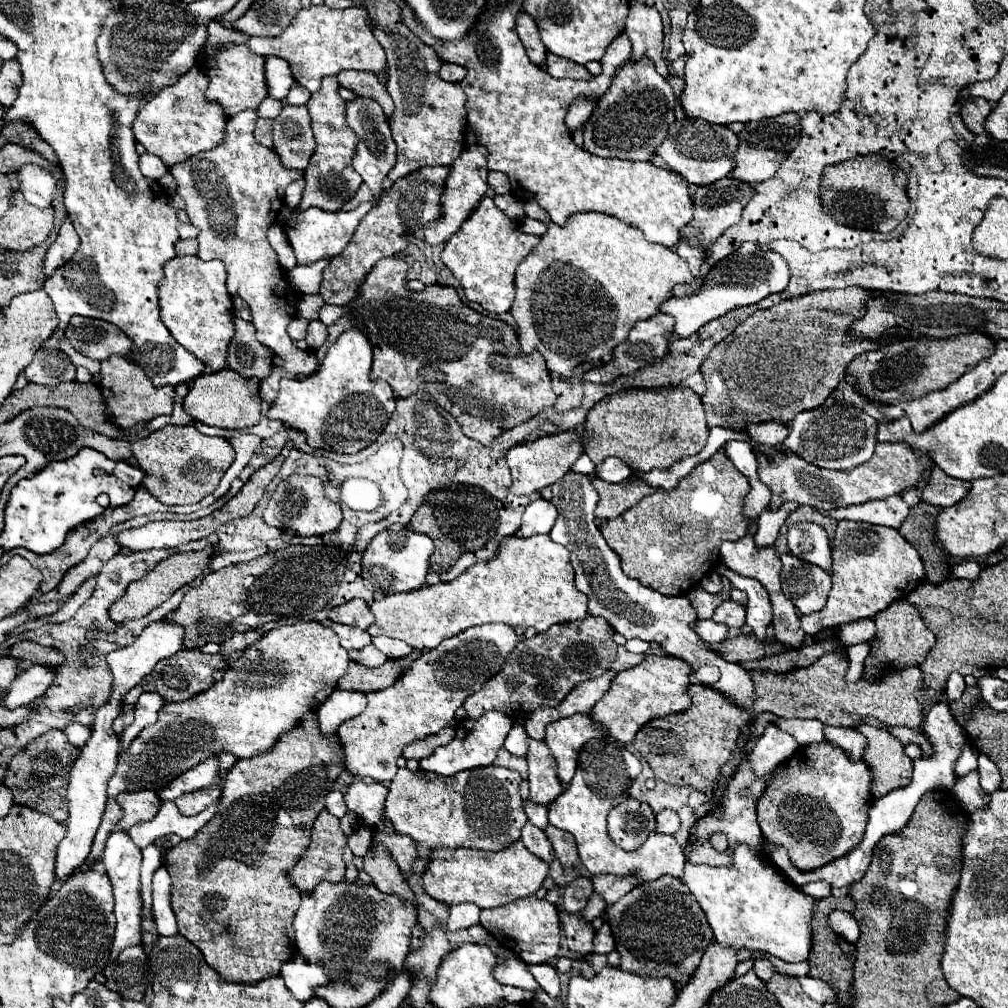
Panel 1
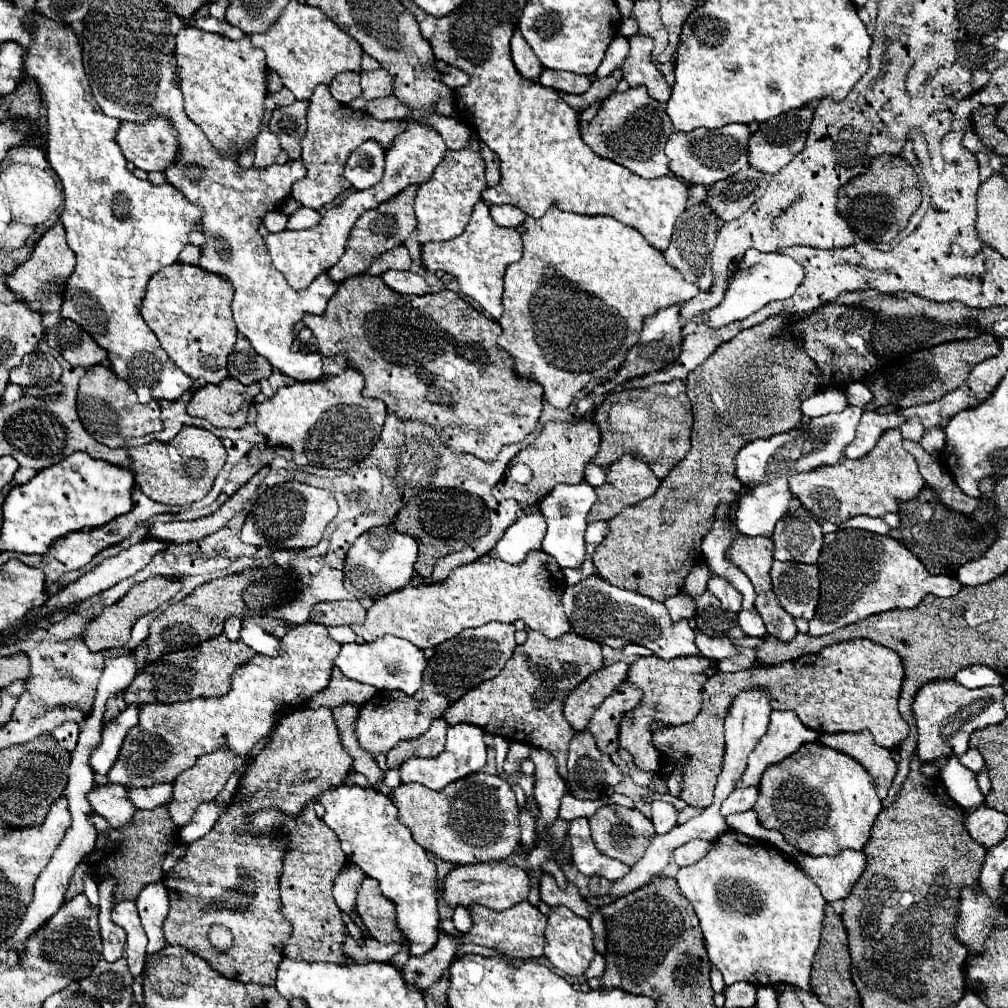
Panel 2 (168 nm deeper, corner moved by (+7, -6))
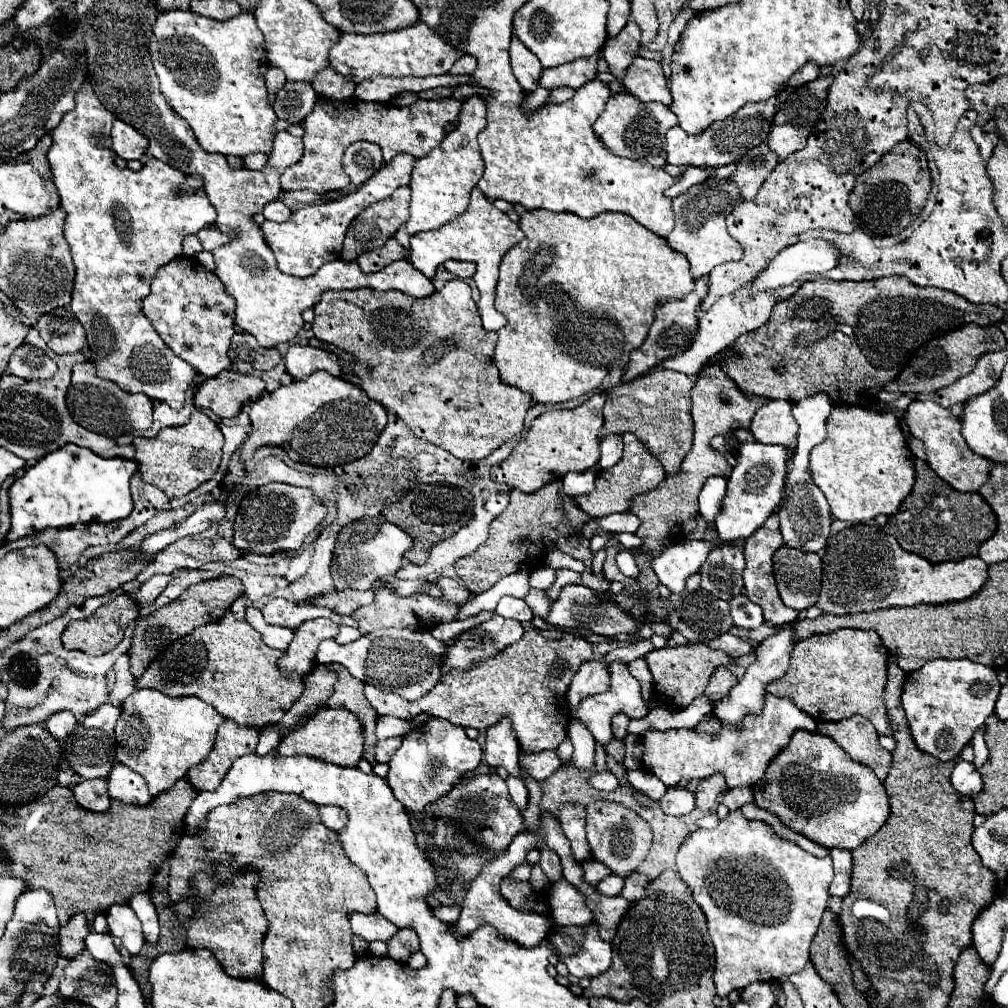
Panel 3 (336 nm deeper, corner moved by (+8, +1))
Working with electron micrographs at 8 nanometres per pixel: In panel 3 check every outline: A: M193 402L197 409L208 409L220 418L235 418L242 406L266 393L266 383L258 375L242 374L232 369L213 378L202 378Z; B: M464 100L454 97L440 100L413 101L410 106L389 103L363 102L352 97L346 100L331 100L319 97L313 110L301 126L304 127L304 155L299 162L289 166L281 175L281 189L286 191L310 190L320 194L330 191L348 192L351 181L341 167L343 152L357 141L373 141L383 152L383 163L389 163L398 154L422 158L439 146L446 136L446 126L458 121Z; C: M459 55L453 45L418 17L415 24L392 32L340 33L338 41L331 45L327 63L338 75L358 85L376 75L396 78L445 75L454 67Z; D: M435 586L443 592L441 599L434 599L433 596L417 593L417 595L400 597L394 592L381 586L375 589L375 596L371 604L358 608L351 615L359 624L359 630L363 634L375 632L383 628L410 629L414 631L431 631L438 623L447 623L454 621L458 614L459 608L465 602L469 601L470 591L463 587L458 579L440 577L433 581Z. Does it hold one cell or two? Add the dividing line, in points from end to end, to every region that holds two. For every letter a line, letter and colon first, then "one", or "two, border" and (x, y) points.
A: one
B: one
C: one
D: one

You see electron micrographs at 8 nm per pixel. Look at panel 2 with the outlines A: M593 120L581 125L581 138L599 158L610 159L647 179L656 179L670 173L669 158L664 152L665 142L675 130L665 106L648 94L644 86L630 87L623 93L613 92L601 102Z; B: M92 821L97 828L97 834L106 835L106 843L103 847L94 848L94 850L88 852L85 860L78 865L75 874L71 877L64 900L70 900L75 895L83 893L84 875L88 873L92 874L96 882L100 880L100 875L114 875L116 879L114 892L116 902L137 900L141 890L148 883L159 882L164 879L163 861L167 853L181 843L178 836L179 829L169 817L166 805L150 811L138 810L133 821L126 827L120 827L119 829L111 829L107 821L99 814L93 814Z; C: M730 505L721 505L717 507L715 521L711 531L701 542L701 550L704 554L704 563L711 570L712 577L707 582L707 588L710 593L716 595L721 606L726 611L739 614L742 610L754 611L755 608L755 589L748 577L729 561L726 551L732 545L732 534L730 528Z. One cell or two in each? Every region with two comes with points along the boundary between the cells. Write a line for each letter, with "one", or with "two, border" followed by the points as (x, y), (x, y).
A: one
B: one
C: two, border (712, 576), (719, 576), (727, 581), (739, 593), (742, 609)

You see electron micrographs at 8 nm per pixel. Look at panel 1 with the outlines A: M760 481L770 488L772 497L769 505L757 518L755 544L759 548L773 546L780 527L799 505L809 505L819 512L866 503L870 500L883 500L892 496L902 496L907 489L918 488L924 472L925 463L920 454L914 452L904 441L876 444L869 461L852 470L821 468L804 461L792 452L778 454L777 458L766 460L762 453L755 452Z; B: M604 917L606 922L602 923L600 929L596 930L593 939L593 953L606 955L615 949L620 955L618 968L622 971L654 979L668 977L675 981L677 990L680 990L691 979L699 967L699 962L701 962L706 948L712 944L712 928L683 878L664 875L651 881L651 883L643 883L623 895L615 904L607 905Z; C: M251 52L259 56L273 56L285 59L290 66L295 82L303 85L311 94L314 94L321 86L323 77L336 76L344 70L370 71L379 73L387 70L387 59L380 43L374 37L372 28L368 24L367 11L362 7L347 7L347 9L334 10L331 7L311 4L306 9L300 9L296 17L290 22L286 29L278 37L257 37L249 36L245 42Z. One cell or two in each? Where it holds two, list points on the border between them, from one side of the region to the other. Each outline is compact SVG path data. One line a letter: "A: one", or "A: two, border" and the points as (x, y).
A: two, border (799, 504), (796, 501), (787, 501), (775, 509), (766, 507)
B: two, border (606, 922), (609, 924), (615, 948)
C: one

